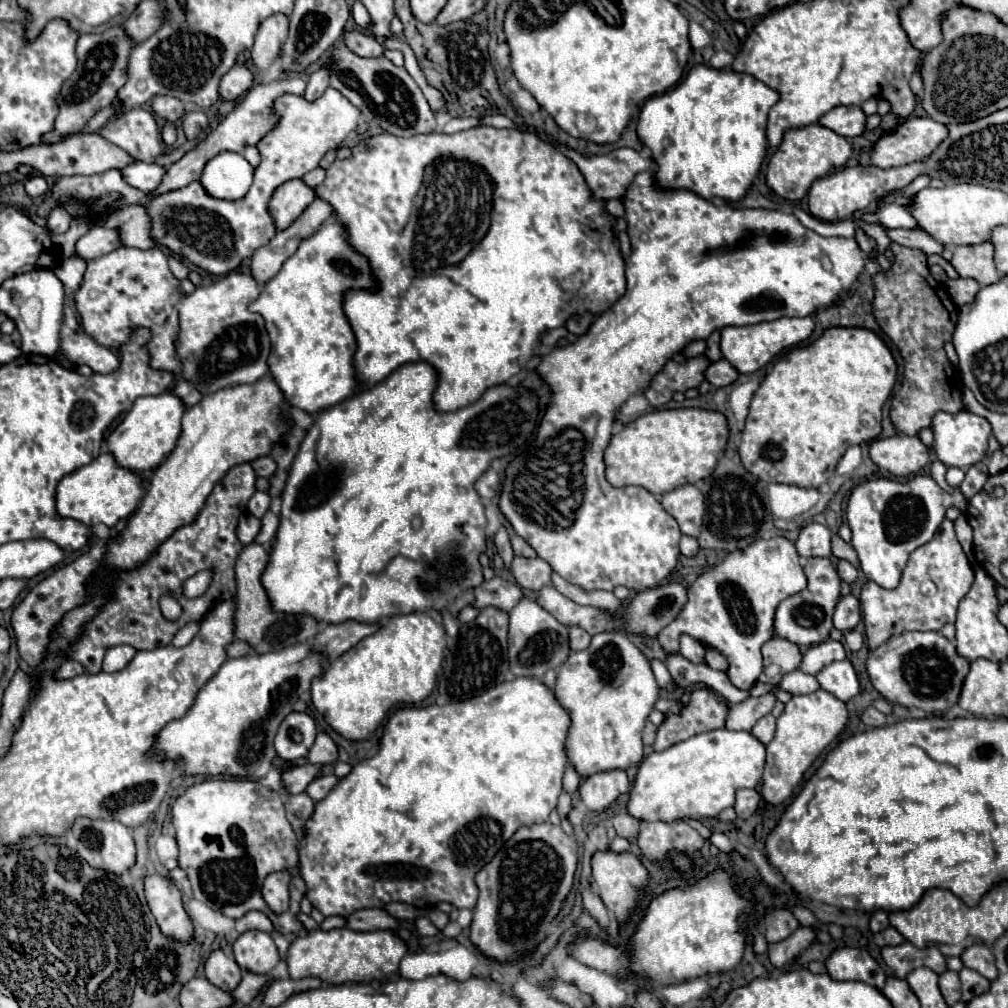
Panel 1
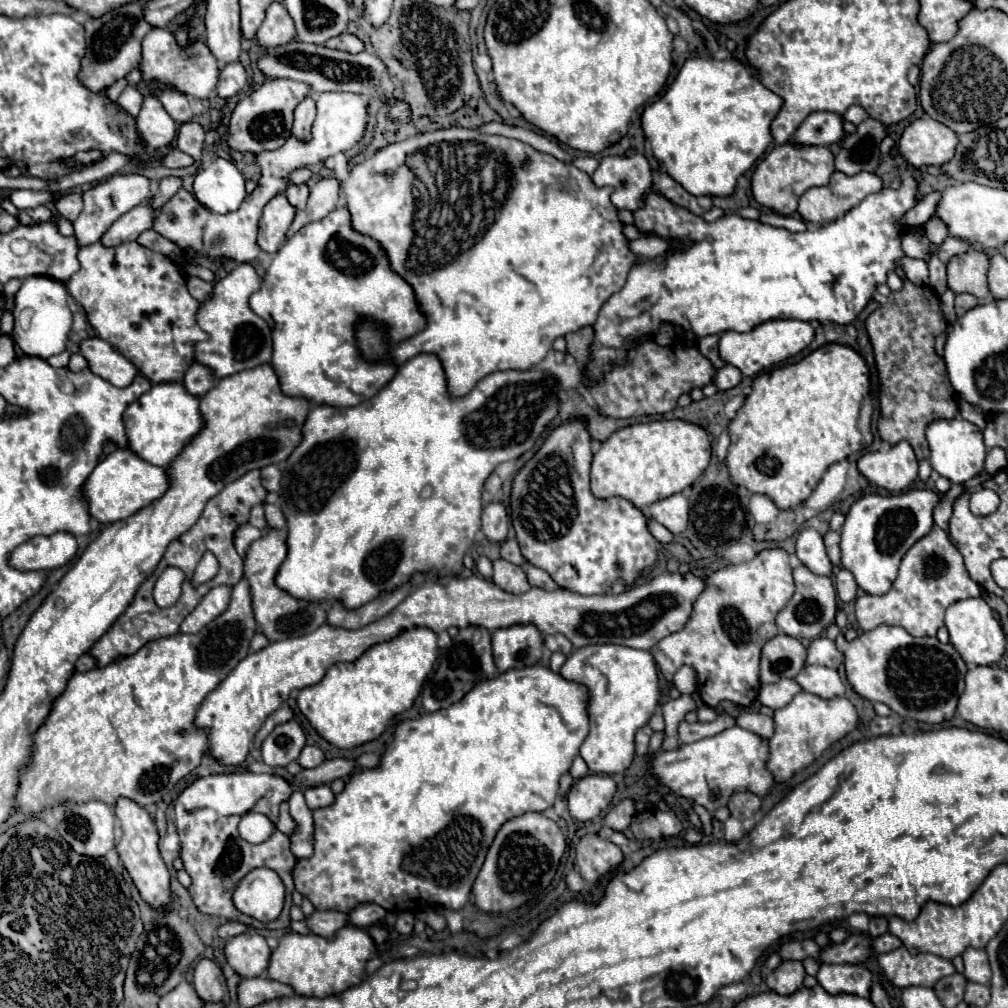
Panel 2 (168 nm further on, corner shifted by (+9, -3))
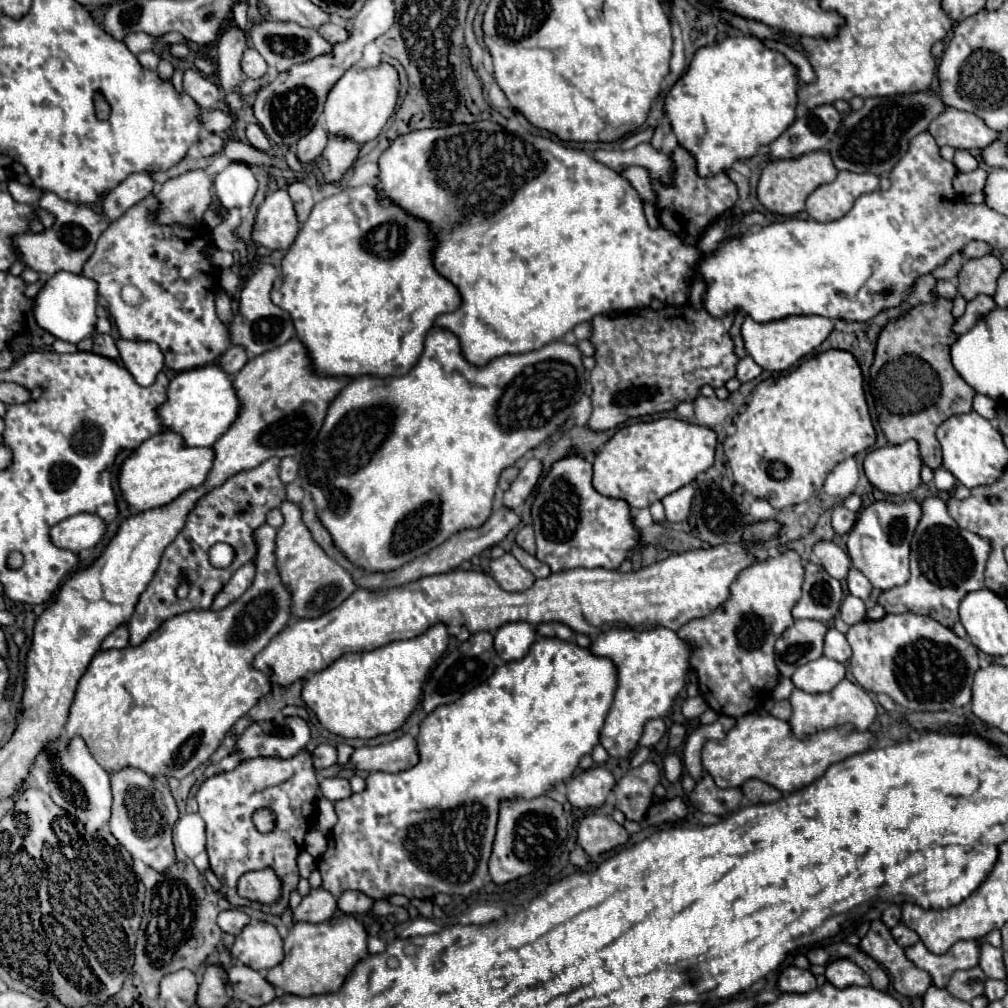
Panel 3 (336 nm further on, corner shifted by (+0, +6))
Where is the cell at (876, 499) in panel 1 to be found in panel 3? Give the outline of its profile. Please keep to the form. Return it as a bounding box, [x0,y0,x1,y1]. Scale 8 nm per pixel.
[847,499,921,591]

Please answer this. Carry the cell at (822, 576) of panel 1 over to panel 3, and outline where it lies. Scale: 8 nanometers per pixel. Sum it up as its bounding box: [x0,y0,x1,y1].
[793,561,843,623]

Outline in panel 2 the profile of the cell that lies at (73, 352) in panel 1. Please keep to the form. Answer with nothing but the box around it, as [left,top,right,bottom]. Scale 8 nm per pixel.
[80,338,138,388]

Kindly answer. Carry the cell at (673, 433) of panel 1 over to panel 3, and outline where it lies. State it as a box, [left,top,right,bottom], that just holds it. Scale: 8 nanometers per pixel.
[593,419,717,509]

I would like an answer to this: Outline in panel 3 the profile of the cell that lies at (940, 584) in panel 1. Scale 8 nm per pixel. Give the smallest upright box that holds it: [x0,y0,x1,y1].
[879,497,993,627]

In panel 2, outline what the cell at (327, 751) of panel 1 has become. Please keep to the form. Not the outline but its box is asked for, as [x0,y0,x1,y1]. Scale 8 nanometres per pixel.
[298,746,324,768]

